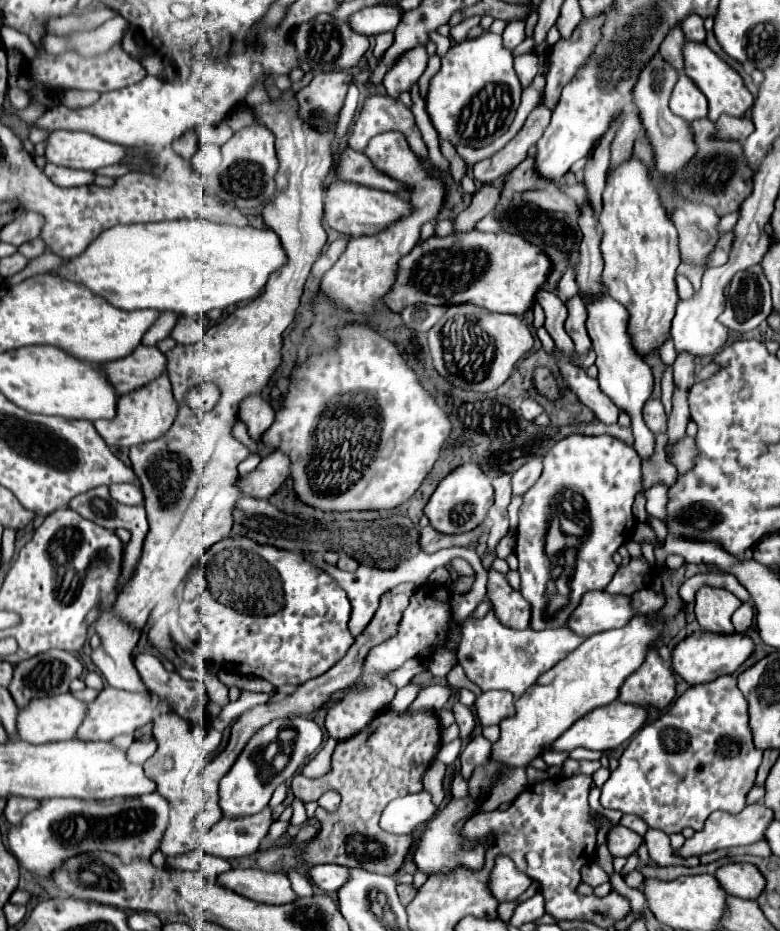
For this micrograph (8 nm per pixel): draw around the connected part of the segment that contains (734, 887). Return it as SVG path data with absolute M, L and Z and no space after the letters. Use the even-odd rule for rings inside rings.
M728 862L716 870L718 884L732 896L756 900L764 890L764 878L760 870L752 864L736 864Z

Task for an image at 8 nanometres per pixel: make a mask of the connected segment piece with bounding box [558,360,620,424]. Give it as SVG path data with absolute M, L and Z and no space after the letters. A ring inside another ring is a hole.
M558 360L558 368L564 376L564 382L576 392L580 402L586 404L596 414L596 418L600 422L604 422L604 424L616 424L618 422L620 410L600 390L596 378L590 378L582 368L578 368L574 364L568 364L568 362L562 362L562 360Z

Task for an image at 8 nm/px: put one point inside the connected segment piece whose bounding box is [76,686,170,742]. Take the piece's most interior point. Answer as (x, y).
(113, 712)

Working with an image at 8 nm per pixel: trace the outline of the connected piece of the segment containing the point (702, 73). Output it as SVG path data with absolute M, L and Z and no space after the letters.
M686 42L684 44L684 64L686 64L684 74L690 76L696 82L696 86L704 92L704 96L708 98L708 118L712 122L716 122L718 116L722 116L722 114L742 118L746 114L746 110L752 108L754 96L744 86L740 74L734 68L730 68L724 60L720 60L706 44Z

